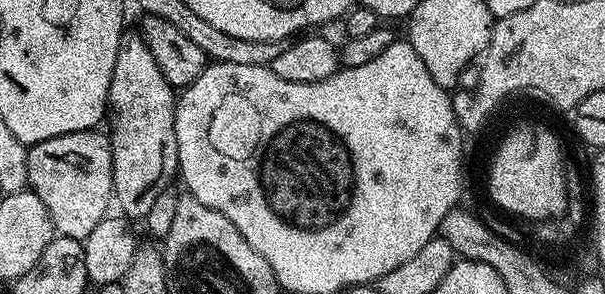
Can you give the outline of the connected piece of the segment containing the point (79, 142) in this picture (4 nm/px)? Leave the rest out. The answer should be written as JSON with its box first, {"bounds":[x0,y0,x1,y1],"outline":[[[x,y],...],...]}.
{"bounds":[26,129,114,239],"outline":[[[101,129],[81,130],[52,140],[44,140],[29,147],[26,151],[28,160],[29,189],[44,202],[51,216],[55,231],[64,238],[86,239],[89,233],[107,217],[109,206],[112,206],[114,185],[112,184],[112,152],[110,139]]]}

